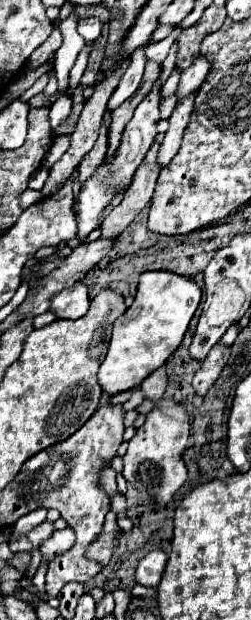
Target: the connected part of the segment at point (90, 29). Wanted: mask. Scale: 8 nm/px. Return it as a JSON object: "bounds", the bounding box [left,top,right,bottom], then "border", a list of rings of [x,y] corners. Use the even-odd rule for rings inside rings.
{"bounds":[77,17,101,43],"border":[[[95,17],[81,19],[79,25],[77,25],[77,31],[79,31],[79,35],[81,35],[87,43],[93,43],[93,41],[101,35],[101,23],[99,23],[99,19],[95,19]]]}

